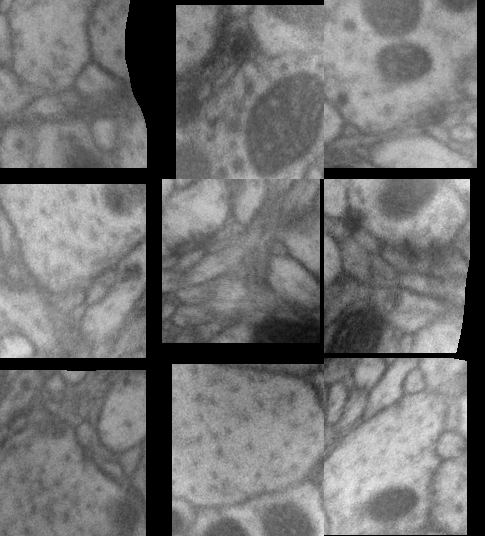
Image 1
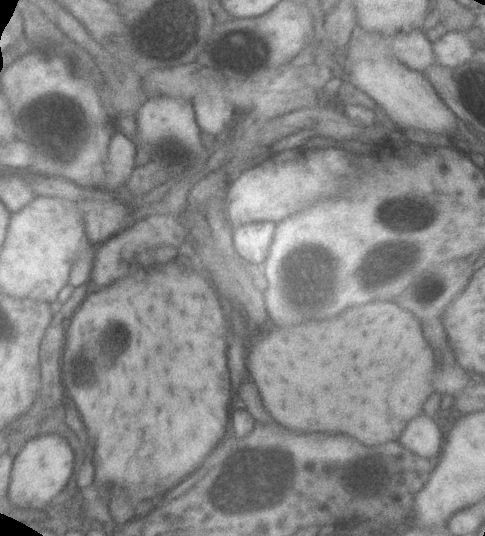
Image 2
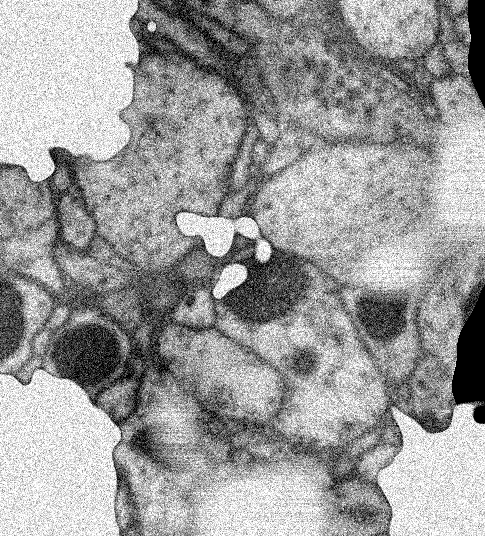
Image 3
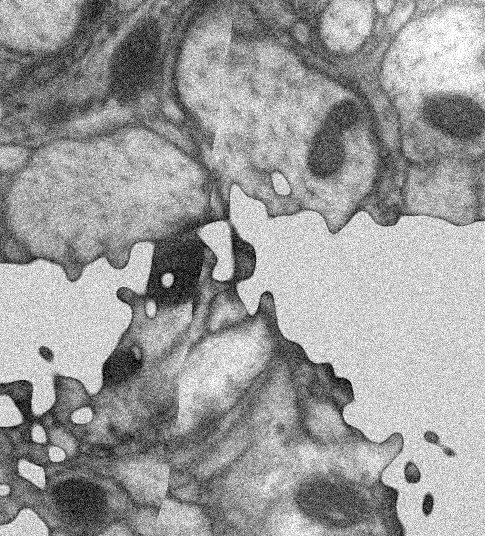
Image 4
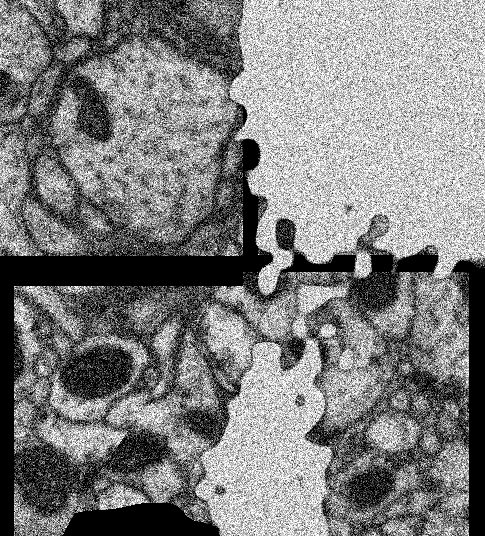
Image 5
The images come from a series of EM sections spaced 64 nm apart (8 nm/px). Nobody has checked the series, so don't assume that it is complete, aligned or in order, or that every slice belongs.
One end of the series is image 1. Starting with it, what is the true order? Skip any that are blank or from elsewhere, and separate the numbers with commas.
1, 2, 4, 5, 3

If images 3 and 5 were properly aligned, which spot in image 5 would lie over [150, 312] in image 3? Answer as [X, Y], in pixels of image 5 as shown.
[170, 321]

